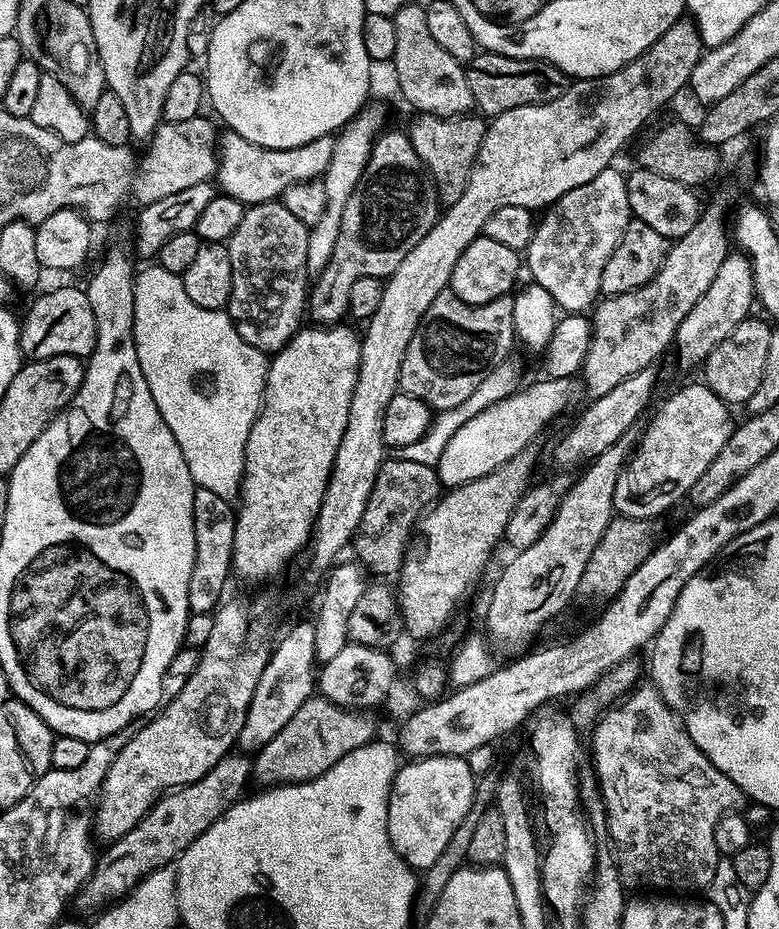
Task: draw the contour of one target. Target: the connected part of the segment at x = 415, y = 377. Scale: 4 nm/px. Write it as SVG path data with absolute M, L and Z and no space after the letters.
M445 290L430 302L430 310L426 310L418 330L414 330L414 338L410 338L410 346L406 346L399 391L426 402L433 410L458 406L494 366L513 355L512 344L516 343L511 295L485 304L467 304Z

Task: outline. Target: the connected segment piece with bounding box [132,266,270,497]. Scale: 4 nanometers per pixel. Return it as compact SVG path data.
M144 266L134 279L134 342L138 350L138 362L150 386L150 394L156 400L158 410L166 426L176 428L174 438L184 436L182 452L192 452L190 474L197 488L211 490L221 496L229 492L235 497L244 479L244 455L252 423L260 415L264 398L264 383L268 377L269 357L238 334L227 311L206 310L190 302L183 279L177 273L159 266Z

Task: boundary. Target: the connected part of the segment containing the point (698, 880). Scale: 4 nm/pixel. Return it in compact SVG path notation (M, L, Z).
M651 682L644 683L633 687L623 699L605 708L590 732L592 760L600 779L598 792L606 813L608 836L616 847L614 867L628 890L644 888L640 890L696 894L699 888L709 887L722 859L714 846L714 826L718 826L718 818L743 809L746 797L737 784L730 782L730 778L726 778L726 774L722 774L722 770L718 770L718 766L714 766L714 762L694 746L690 734L684 729L684 721L665 702L659 688Z

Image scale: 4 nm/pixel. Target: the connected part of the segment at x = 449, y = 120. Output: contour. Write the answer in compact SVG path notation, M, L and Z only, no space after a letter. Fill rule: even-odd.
M416 112L413 117L406 125L406 131L414 146L414 154L418 154L418 158L428 169L428 175L436 183L436 194L441 205L458 202L458 198L462 198L466 190L466 182L470 178L472 168L476 164L476 155L484 141L485 117L480 114L435 116L429 112Z

